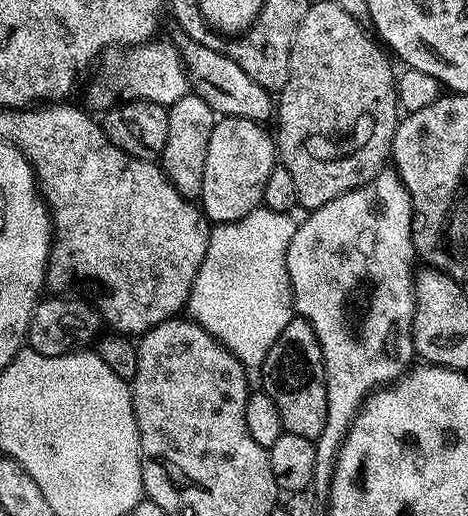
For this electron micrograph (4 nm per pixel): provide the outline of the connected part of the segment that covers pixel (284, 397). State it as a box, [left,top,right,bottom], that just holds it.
[259,316,326,439]

